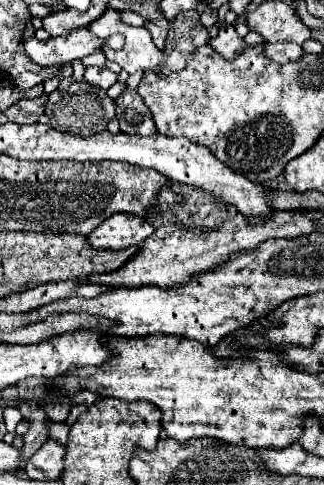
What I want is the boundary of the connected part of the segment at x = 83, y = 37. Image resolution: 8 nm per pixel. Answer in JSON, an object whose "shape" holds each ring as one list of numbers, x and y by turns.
{"shape":[[85,28,73,30,71,34,49,38,45,42,37,38,29,38,25,42,25,54,39,66,61,66,65,62,79,60,87,54,97,52,101,46,108,45,114,50,123,47,123,36,115,34,105,40,95,38]]}

